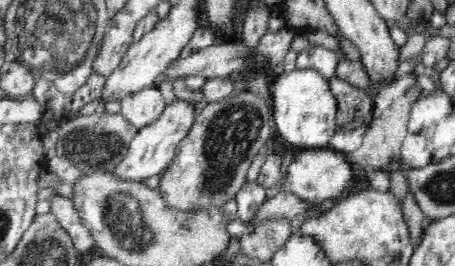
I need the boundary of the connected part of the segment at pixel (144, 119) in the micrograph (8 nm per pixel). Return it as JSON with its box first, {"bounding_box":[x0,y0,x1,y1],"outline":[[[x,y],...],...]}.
{"bounding_box":[121,87,167,129],"outline":[[[158,87],[146,88],[121,99],[121,114],[136,129],[154,123],[167,105]]]}

